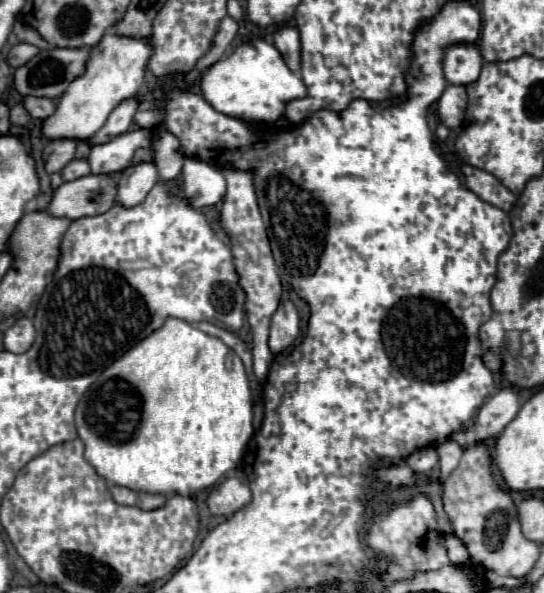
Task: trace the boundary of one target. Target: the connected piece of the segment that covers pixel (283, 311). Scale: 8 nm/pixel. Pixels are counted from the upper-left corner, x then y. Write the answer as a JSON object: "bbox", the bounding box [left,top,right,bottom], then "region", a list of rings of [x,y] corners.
{"bbox":[269,301,299,355],"region":[[[283,301],[271,319],[269,349],[273,355],[283,353],[299,335],[299,315],[291,301]]]}

